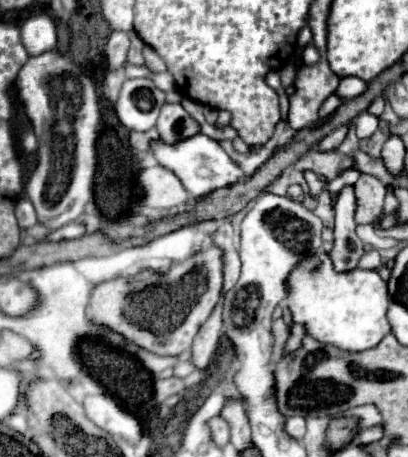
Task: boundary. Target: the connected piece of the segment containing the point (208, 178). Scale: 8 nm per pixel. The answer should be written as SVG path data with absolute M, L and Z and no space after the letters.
M198 134L194 138L182 140L176 146L168 146L168 144L160 142L160 140L156 140L156 142L152 142L152 154L156 156L156 160L164 168L172 170L180 178L180 182L184 184L188 194L192 198L196 198L196 200L212 194L212 192L216 192L220 188L234 186L236 182L246 178L242 168L234 160L230 160L230 156L224 152L220 142L214 140L214 138L208 138L204 134Z

